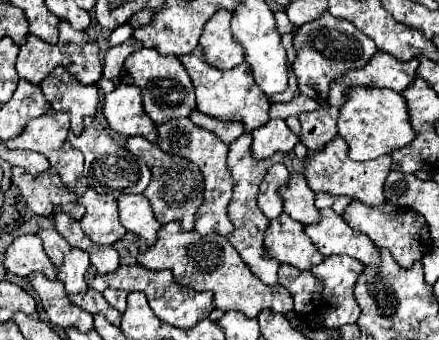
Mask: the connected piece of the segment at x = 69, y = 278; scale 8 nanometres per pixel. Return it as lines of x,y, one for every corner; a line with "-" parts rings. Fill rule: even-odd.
54,228
40,230
38,236
44,242
44,250
52,264
58,268
58,280
66,286
68,294
80,294
86,292
86,280
84,274
90,266
90,258
84,250
72,248

